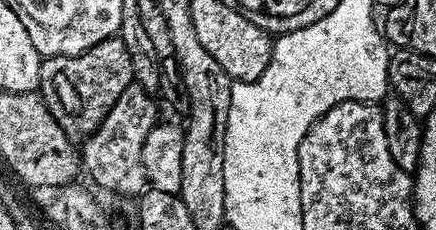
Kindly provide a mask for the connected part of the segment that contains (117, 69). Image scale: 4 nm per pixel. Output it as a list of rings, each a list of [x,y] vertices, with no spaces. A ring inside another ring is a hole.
[[[118,36],[95,41],[76,56],[43,58],[38,73],[42,99],[71,140],[85,140],[94,134],[104,116],[108,116],[112,104],[116,104],[122,93],[135,82],[128,48]]]

